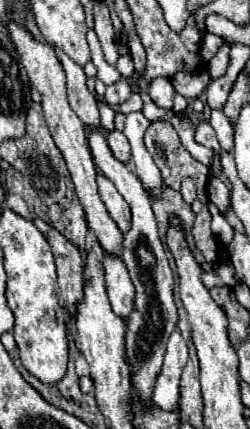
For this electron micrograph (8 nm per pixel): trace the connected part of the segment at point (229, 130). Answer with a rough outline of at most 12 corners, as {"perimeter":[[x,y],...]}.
{"perimeter":[[213,109],[209,123],[223,149],[233,149],[233,125],[223,109]]}

